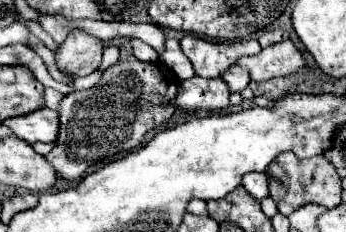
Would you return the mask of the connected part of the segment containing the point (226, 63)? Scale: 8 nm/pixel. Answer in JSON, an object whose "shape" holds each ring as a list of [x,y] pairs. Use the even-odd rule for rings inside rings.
{"shape":[[[185,36],[181,40],[181,50],[191,60],[197,76],[217,78],[223,70],[231,66],[231,62],[235,62],[235,58],[259,54],[261,46],[255,38],[225,44],[225,42],[207,42],[197,36]]]}

